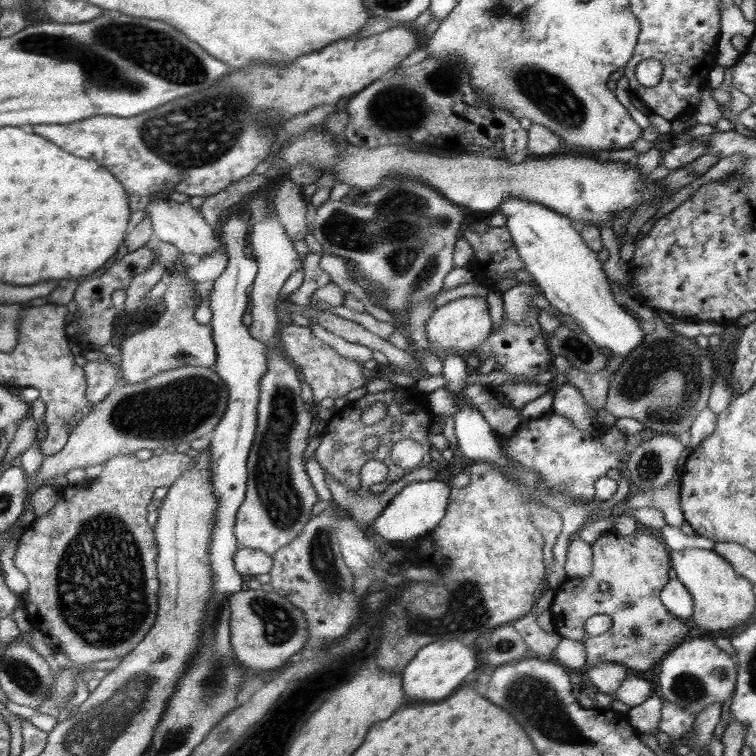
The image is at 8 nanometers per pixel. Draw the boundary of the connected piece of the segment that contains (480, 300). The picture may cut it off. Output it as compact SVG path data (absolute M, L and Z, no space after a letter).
M484 296L458 298L435 310L426 324L426 337L429 345L435 348L438 358L444 359L445 354L458 354L458 357L464 357L476 352L490 337L493 324L486 299Z

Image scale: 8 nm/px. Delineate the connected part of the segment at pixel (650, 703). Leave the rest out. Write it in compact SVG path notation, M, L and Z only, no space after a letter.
M653 693L642 704L630 708L627 716L631 730L638 732L640 736L643 734L654 734L659 730L663 701L662 698Z

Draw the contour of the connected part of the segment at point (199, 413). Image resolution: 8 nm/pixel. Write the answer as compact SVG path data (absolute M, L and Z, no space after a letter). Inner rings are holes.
M184 366L133 386L118 385L73 426L60 453L43 458L37 473L28 478L29 496L40 487L39 482L66 475L72 468L104 466L118 454L142 449L171 451L181 443L210 436L226 412L228 397L226 383L208 367Z

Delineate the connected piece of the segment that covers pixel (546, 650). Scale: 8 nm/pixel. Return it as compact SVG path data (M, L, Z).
M534 610L510 624L524 639L531 651L531 655L538 656L538 658L544 660L556 661L553 656L553 650L558 646L561 636L556 632L548 633L538 625L537 616L540 614Z

